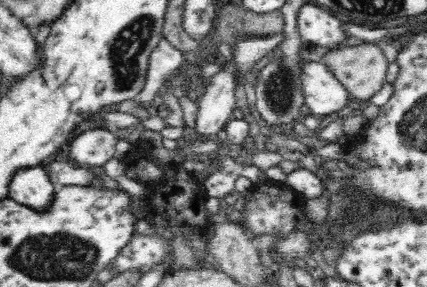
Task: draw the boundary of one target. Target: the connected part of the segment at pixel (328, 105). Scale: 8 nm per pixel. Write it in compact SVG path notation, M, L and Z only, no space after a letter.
M321 61L302 62L299 68L305 107L314 116L321 115L328 120L331 113L346 112L344 107L348 103L349 94Z

